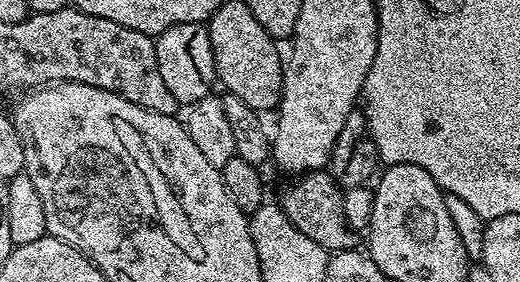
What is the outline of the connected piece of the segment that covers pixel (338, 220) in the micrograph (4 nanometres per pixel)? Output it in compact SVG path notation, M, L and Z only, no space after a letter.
M325 169L311 170L303 174L291 190L282 194L280 209L288 216L288 220L297 230L304 232L308 240L316 240L320 248L327 252L353 250L359 245L359 235L350 226L344 214L343 189L334 183L334 178Z

